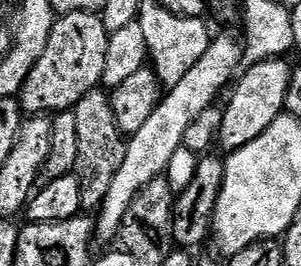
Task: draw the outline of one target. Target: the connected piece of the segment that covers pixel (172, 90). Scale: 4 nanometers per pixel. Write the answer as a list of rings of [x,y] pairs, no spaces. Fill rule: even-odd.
[[[214,37],[210,41],[207,52],[203,52],[203,56],[195,64],[195,68],[191,68],[191,72],[187,72],[187,76],[183,76],[179,84],[168,87],[167,93],[157,103],[155,112],[151,112],[151,117],[143,123],[143,128],[139,128],[139,132],[135,132],[128,139],[123,164],[119,164],[119,172],[115,172],[115,180],[111,180],[111,188],[107,188],[104,205],[99,210],[101,216],[98,215],[95,220],[95,238],[98,243],[118,239],[131,200],[142,188],[151,184],[153,178],[162,177],[166,173],[171,156],[182,147],[187,128],[201,112],[217,102],[215,101],[217,93],[225,85],[228,87],[238,73],[242,65],[242,49],[242,43],[238,39],[236,42],[233,38]],[[109,206],[113,206],[113,210]]]

